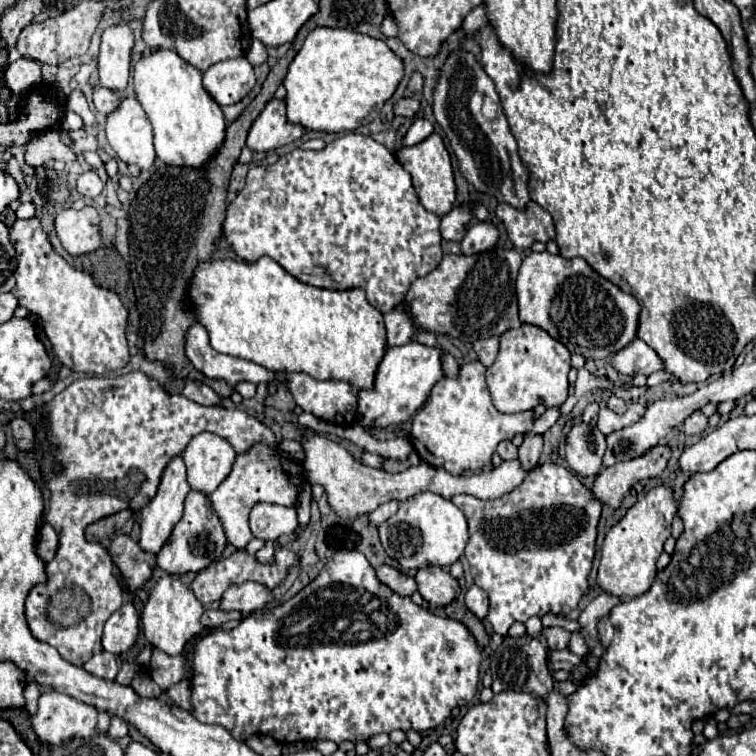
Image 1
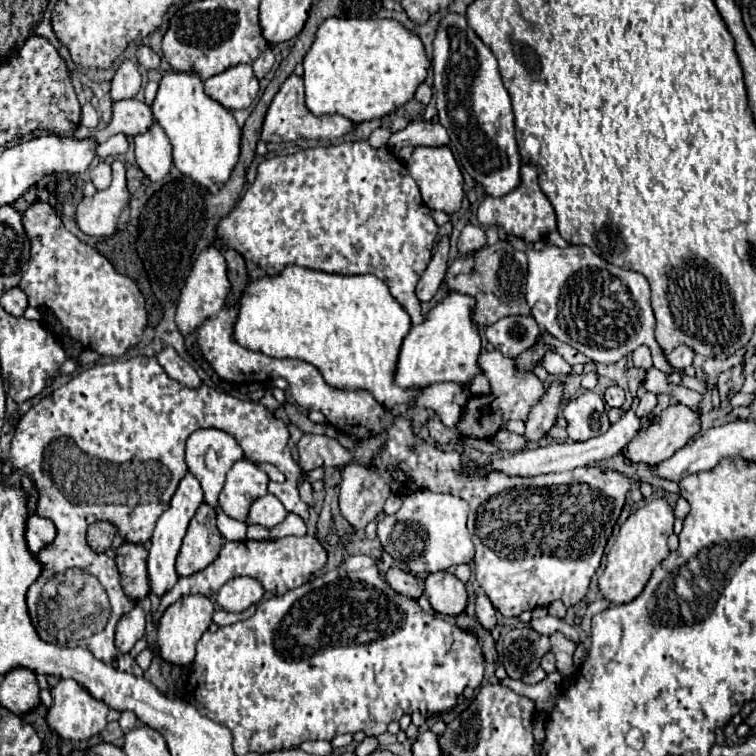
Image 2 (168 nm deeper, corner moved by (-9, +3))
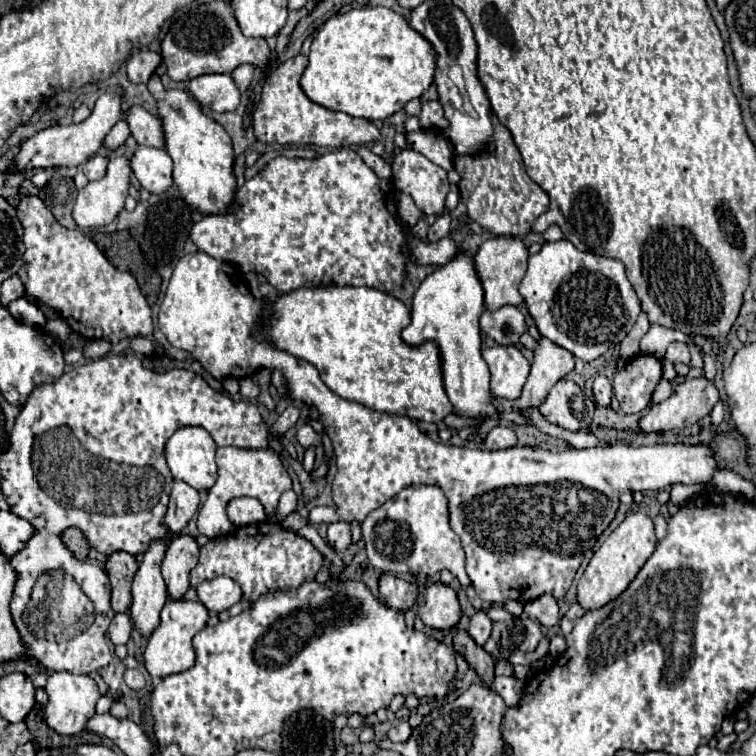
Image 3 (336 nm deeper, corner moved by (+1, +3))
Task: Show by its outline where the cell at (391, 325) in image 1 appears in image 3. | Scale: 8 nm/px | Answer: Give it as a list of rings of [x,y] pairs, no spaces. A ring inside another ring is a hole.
[[[442,214],[438,216],[438,220],[428,228],[428,240],[430,242],[438,242],[440,238],[448,236],[450,234],[450,216],[448,214]]]

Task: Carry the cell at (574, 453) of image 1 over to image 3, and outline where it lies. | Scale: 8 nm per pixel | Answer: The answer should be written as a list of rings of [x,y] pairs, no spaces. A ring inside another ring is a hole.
[[[564,378],[550,390],[546,402],[540,406],[540,414],[564,430],[578,432],[592,426],[594,408],[594,402],[582,392],[582,388]]]

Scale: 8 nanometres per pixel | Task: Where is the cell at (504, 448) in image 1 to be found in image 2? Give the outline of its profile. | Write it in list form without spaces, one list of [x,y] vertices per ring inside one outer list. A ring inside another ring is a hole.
[[[498,430],[490,442],[502,452],[518,452],[518,450],[526,448],[526,440],[518,434],[508,432],[508,430]]]

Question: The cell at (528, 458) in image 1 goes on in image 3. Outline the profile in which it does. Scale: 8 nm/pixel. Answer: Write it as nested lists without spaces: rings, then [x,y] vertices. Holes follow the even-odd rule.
[[[542,338],[534,352],[532,370],[524,384],[522,396],[518,400],[492,398],[492,404],[498,412],[516,412],[516,414],[520,414],[526,408],[540,408],[550,388],[558,380],[566,378],[572,370],[574,370],[574,356],[568,350],[552,344],[548,338]]]

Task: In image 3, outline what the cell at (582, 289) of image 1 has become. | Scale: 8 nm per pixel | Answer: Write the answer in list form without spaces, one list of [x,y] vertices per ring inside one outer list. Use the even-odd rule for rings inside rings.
[[[568,240],[546,242],[538,254],[528,258],[520,294],[540,334],[584,362],[592,362],[620,344],[640,314],[626,266],[614,258],[580,252]]]

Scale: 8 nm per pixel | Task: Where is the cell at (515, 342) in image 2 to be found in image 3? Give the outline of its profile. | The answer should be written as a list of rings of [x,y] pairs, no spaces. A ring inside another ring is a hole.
[[[504,306],[480,316],[480,330],[500,346],[518,346],[522,334],[528,332],[526,318],[516,306]]]

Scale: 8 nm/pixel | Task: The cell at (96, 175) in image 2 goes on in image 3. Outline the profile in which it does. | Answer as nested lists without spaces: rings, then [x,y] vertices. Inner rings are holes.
[[[92,156],[90,160],[84,162],[82,172],[86,174],[88,180],[100,180],[106,174],[106,164],[108,160],[104,156]]]

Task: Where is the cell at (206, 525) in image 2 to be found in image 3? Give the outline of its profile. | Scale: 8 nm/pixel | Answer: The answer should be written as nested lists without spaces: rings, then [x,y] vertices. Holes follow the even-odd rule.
[[[178,534],[172,538],[162,562],[162,576],[172,600],[180,600],[186,594],[190,584],[188,574],[196,566],[198,554],[200,546],[194,536]]]

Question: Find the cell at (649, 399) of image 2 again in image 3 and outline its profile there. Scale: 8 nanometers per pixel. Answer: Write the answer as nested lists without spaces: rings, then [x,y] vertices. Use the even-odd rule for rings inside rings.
[[[636,356],[622,372],[614,374],[614,396],[626,414],[638,413],[652,401],[654,388],[662,378],[660,360],[654,356]]]

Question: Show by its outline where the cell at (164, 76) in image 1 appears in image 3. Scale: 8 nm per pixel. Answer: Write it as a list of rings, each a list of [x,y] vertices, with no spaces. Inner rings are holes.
[[[156,74],[148,82],[148,90],[156,100],[166,152],[174,162],[174,184],[178,186],[182,198],[200,212],[224,212],[236,194],[236,180],[232,172],[234,150],[228,132],[214,118],[206,116],[188,92],[164,88]]]

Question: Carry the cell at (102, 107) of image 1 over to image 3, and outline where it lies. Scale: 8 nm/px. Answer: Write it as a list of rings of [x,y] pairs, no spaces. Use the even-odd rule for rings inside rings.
[[[132,106],[124,114],[124,120],[128,122],[130,132],[138,144],[164,148],[164,138],[160,136],[160,120],[146,112],[142,106]]]

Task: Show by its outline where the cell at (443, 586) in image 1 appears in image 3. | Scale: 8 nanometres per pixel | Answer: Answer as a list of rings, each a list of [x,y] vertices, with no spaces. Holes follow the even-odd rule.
[[[426,580],[418,584],[418,616],[430,628],[448,630],[460,620],[460,604],[456,592],[442,582]]]

